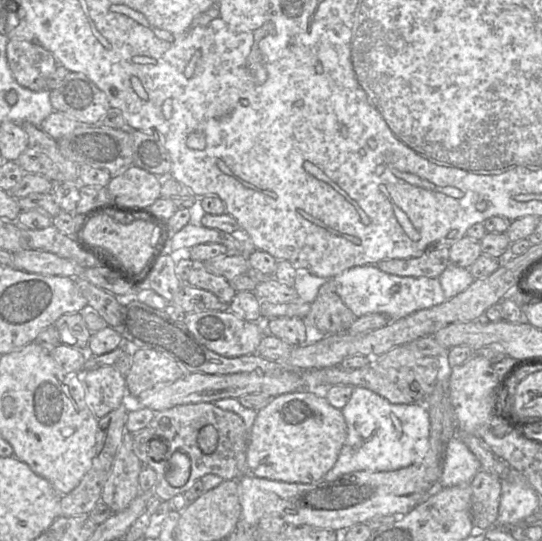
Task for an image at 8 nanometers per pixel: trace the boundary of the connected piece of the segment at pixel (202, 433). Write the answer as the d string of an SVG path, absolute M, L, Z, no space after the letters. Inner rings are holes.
M211 402L177 405L154 412L151 422L133 434L133 451L142 466L150 467L156 474L153 493L162 501L184 494L206 474L220 476L223 481L238 480L248 475L248 433L240 416L220 409ZM176 451L185 453L191 463L190 476L185 485L173 487L165 474L170 457Z

